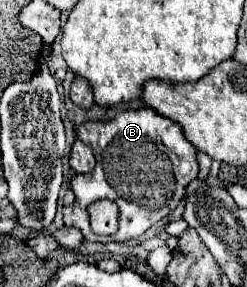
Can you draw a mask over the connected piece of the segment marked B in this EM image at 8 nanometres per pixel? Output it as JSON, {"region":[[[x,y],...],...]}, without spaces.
{"region":[[[149,106],[125,110],[109,122],[83,122],[79,128],[75,128],[75,136],[83,144],[91,146],[97,166],[93,172],[79,174],[71,180],[75,204],[63,208],[63,222],[65,226],[79,228],[83,236],[93,242],[109,242],[113,236],[95,236],[91,232],[87,216],[87,206],[91,202],[101,198],[117,202],[120,216],[119,230],[115,236],[116,242],[122,242],[141,236],[153,224],[169,216],[185,198],[185,190],[191,180],[195,180],[199,174],[197,148],[185,138],[183,128]]]}

